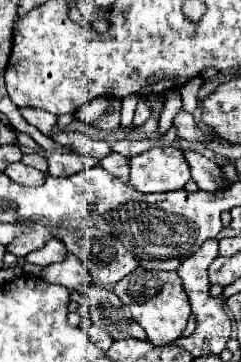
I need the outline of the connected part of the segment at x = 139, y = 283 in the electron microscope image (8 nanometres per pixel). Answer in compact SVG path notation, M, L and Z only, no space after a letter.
M137 268L135 272L119 280L113 292L123 300L123 304L129 306L133 320L143 326L147 340L153 346L167 346L173 344L177 338L181 338L187 326L187 318L191 314L191 306L177 272L157 272L157 270Z

